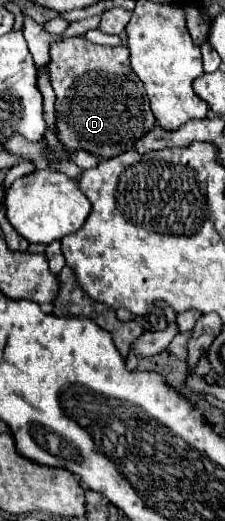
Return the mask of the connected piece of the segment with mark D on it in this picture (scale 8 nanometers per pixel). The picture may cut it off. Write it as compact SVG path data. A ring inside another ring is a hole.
M82 37L62 39L50 45L50 63L48 75L52 89L56 93L56 127L54 135L66 149L86 149L100 159L110 159L134 149L136 141L142 139L154 127L154 115L150 111L150 103L144 91L142 81L130 67L128 47L104 47L90 43Z

